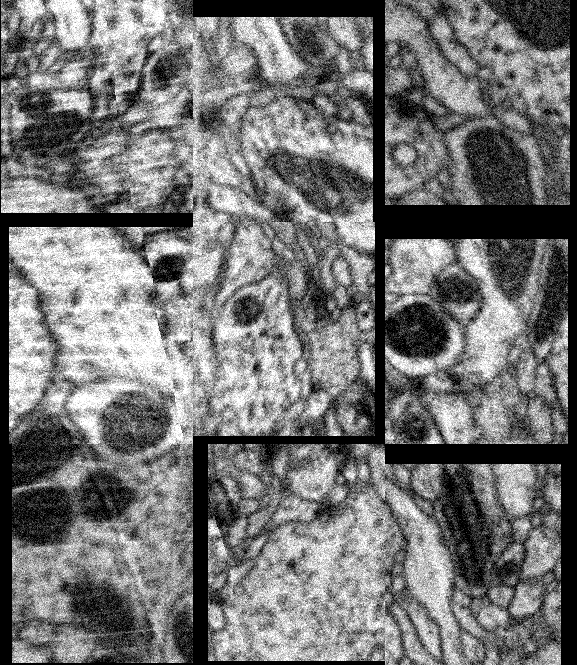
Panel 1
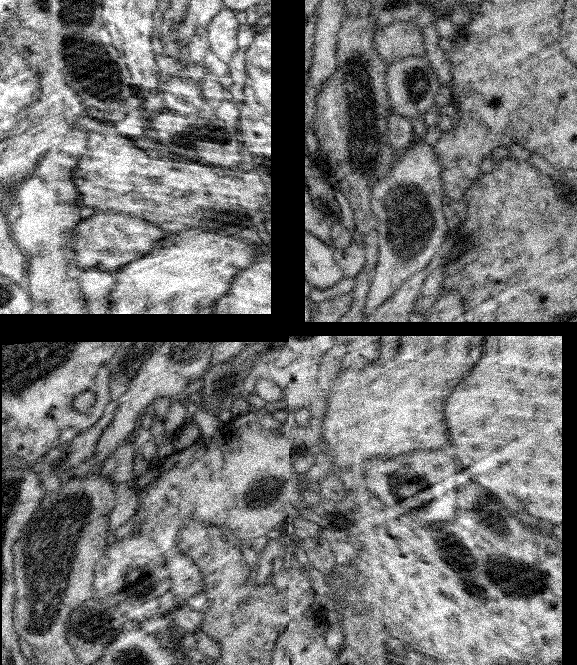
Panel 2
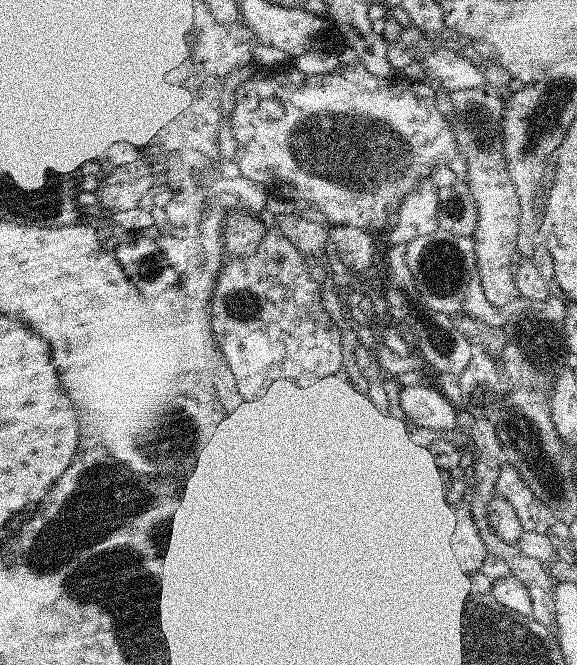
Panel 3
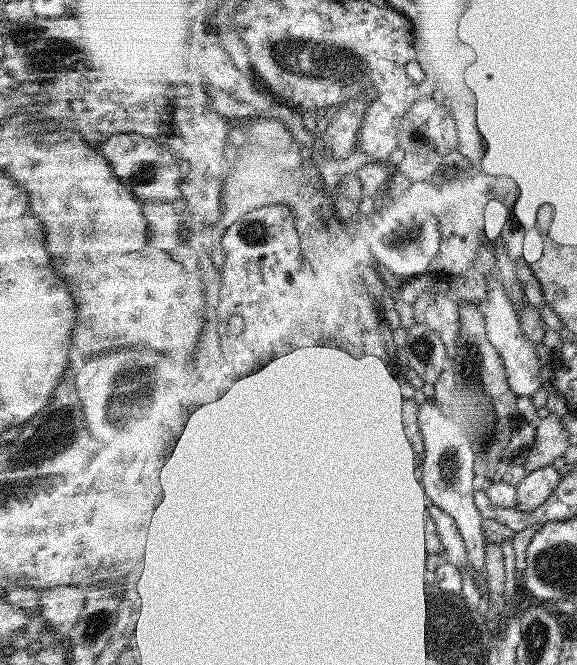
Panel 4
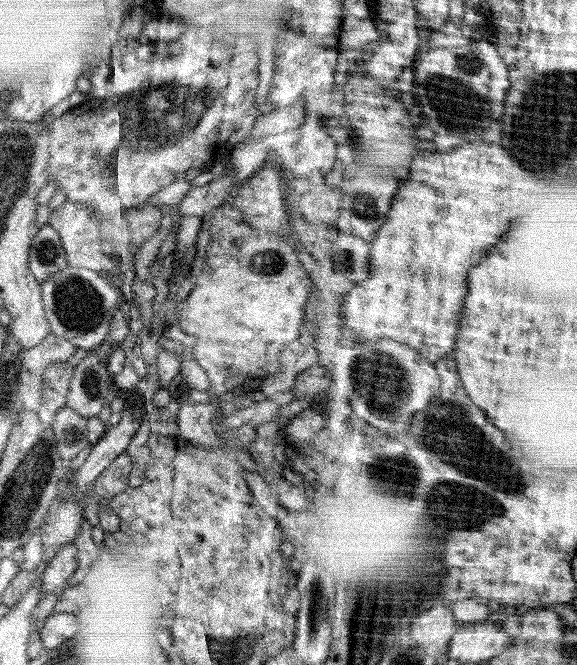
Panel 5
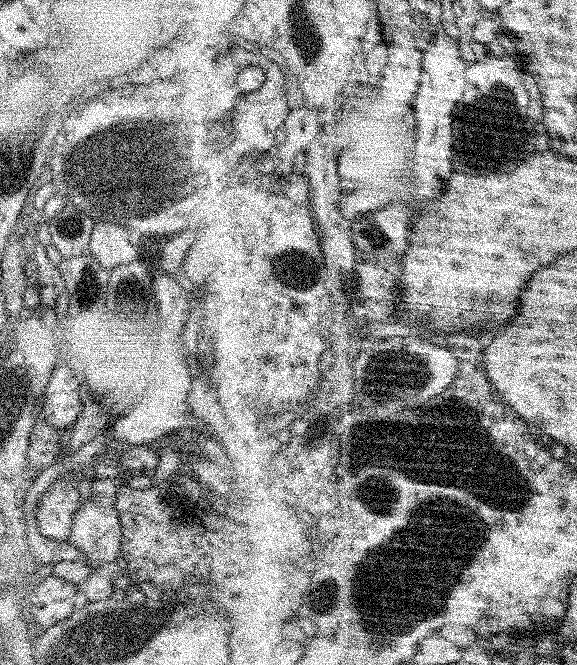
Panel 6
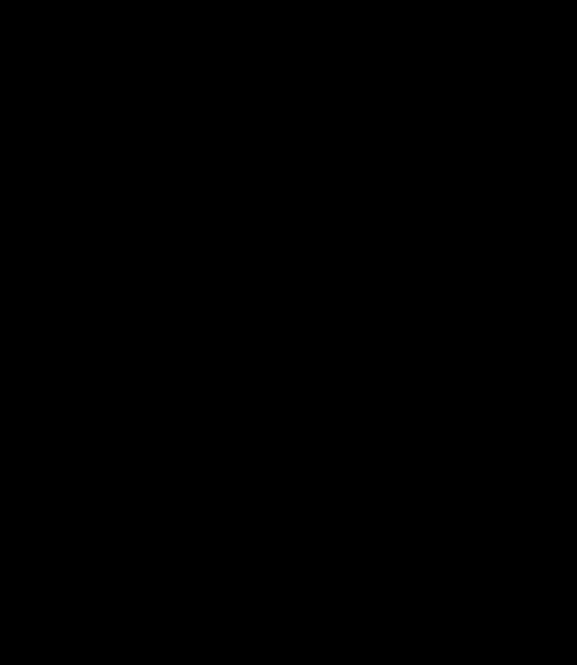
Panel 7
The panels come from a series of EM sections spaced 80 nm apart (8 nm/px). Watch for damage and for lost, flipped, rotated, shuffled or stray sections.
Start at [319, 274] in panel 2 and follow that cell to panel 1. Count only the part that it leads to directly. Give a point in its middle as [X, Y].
[527, 596]

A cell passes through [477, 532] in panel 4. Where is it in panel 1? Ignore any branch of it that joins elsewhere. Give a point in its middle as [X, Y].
[428, 574]

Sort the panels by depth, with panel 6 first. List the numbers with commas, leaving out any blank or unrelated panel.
6, 3, 5, 1, 4, 2

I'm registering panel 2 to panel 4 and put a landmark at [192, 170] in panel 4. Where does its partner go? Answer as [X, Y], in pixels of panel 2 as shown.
[57, 236]

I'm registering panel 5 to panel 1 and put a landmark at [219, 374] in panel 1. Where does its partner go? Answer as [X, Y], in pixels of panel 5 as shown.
[290, 313]

